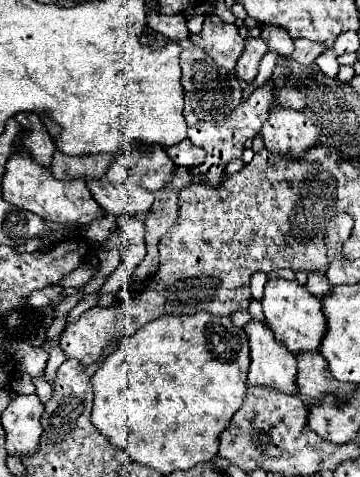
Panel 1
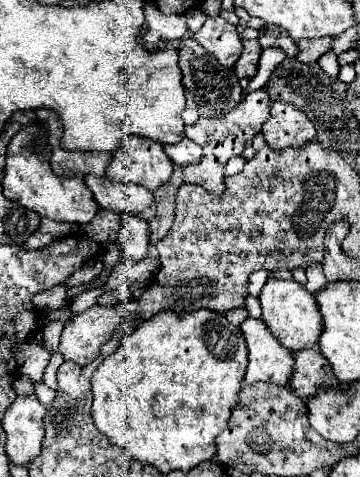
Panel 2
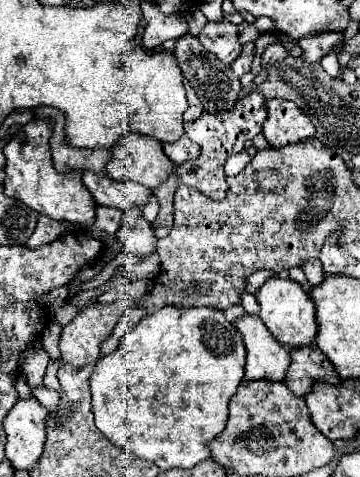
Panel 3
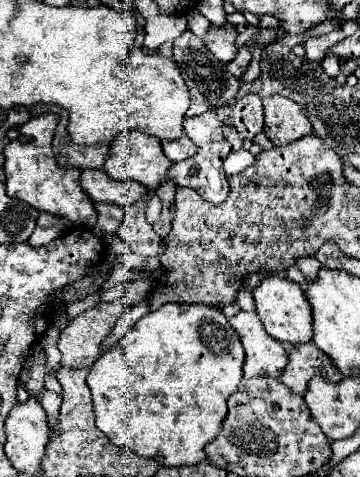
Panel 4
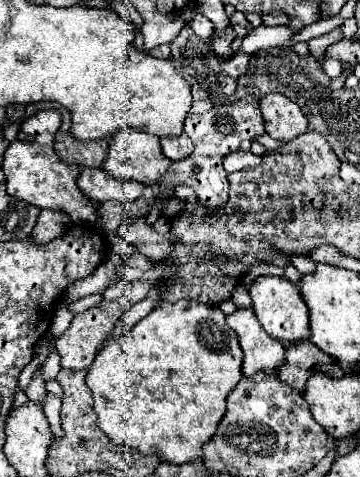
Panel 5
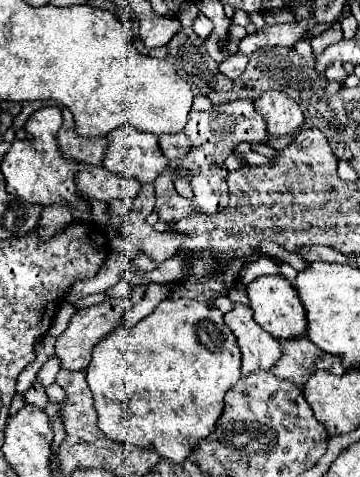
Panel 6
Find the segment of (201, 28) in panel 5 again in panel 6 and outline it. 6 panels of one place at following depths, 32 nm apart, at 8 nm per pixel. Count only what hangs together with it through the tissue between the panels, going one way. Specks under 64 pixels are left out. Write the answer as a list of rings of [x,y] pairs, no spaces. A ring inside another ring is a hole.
[[[198,14],[194,24],[192,24],[192,30],[202,38],[206,40],[210,34],[212,34],[212,20],[208,20],[204,14]]]

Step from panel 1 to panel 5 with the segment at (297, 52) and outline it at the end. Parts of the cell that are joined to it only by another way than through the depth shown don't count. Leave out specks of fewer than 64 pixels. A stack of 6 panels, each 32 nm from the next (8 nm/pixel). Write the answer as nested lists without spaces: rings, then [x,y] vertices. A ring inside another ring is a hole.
[[[336,28],[336,30],[332,30],[332,32],[324,34],[324,36],[318,36],[318,38],[308,40],[306,44],[308,44],[310,56],[314,56],[316,60],[320,60],[320,58],[326,54],[326,48],[332,46],[334,42],[340,42],[340,40],[342,40],[342,32],[340,32],[340,28]]]

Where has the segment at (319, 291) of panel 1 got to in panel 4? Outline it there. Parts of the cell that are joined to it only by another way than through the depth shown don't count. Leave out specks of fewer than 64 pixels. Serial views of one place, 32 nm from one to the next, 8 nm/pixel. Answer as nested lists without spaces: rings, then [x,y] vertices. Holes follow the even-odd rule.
[[[304,258],[296,266],[302,270],[302,274],[306,276],[306,280],[318,280],[318,270],[320,270],[322,264],[316,258]]]

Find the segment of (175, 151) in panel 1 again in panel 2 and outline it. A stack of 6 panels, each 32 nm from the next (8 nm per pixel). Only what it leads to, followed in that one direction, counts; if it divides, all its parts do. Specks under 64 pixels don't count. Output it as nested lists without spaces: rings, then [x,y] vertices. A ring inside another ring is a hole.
[[[184,138],[184,140],[180,140],[178,144],[172,144],[172,146],[164,146],[164,152],[178,166],[188,166],[188,164],[200,162],[200,158],[204,154],[202,148],[198,144],[194,144],[190,138]]]

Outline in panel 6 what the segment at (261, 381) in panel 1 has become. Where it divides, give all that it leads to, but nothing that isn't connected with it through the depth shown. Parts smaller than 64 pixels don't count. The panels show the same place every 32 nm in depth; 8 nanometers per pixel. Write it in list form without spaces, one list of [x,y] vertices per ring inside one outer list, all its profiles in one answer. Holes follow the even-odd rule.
[[[236,304],[234,310],[224,316],[224,322],[234,332],[238,348],[242,350],[242,376],[254,370],[270,370],[280,360],[280,342],[254,322],[250,306]]]

